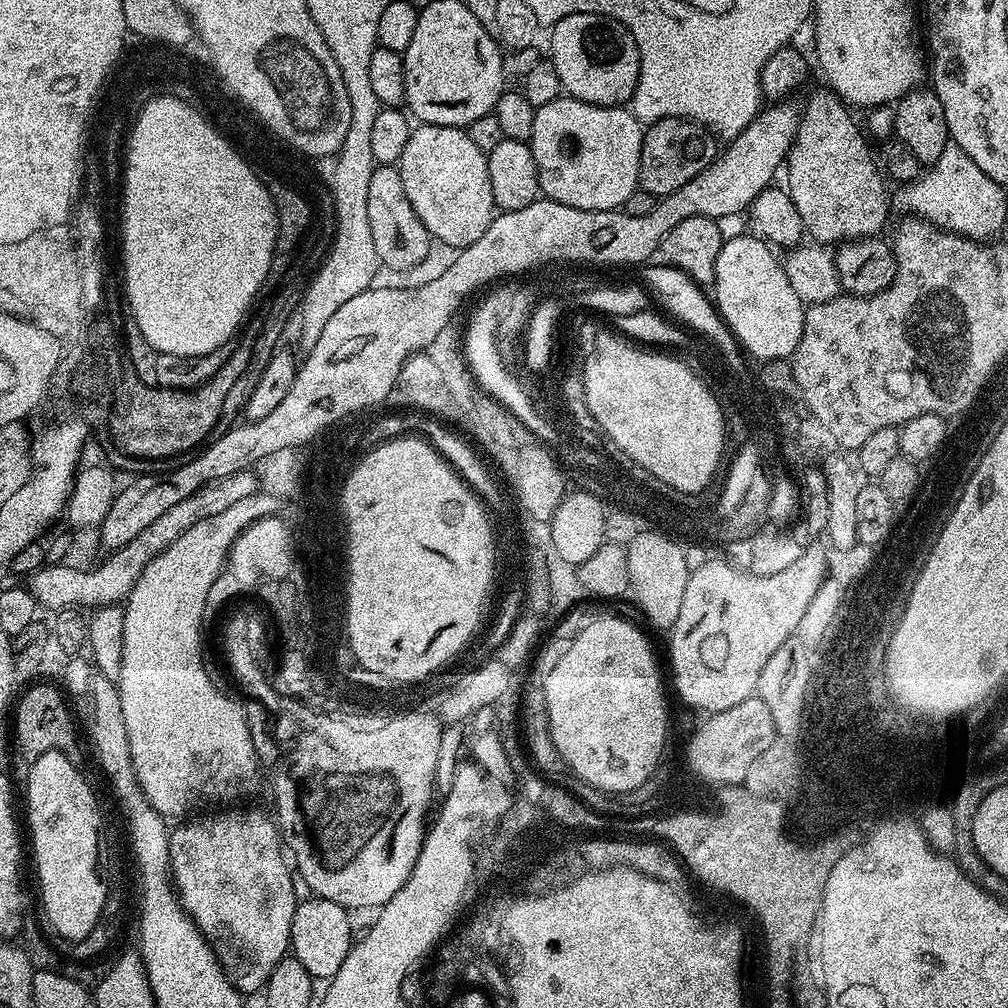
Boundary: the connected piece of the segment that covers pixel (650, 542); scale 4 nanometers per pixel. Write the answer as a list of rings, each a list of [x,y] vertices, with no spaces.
[[[641,530],[626,546],[630,562],[630,592],[640,603],[644,616],[656,628],[670,630],[678,622],[678,610],[686,594],[690,563],[671,535],[660,530]]]

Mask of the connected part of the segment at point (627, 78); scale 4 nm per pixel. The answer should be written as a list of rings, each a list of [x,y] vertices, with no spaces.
[[[575,12],[551,25],[550,59],[558,70],[561,89],[575,100],[614,108],[629,103],[638,86],[640,55],[626,26],[611,16]]]

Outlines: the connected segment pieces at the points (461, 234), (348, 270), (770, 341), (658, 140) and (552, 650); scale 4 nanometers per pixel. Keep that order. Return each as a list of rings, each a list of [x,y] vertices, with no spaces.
[[[437,124],[413,127],[398,167],[402,186],[406,186],[406,198],[410,198],[414,214],[418,214],[433,241],[441,240],[452,250],[459,250],[486,234],[496,208],[490,190],[488,158],[470,142],[465,129]]]
[[[369,86],[360,94],[360,118],[352,118],[351,132],[345,144],[344,155],[337,165],[332,166],[331,175],[335,185],[339,216],[335,217],[336,237],[328,249],[325,264],[316,269],[316,275],[308,281],[304,292],[304,320],[327,320],[350,298],[362,294],[373,287],[376,268],[381,267],[378,250],[374,250],[374,238],[370,234],[370,217],[366,215],[366,193],[370,190],[370,174],[374,174],[377,162],[371,141],[374,118],[378,118],[382,105],[378,102],[374,89]]]
[[[729,235],[725,239],[716,263],[714,304],[721,319],[728,325],[729,330],[739,341],[740,347],[749,357],[757,356],[760,362],[784,362],[796,351],[798,342],[802,338],[806,305],[798,298],[798,294],[794,294],[794,289],[790,286],[790,278],[786,278],[784,273],[783,263],[778,256],[776,260],[777,253],[770,247],[768,241],[759,235],[751,235]]]
[[[680,117],[662,118],[644,128],[642,158],[640,159],[640,183],[643,191],[653,198],[669,196],[678,186],[686,186],[690,178],[702,174],[718,155],[718,140],[702,124]]]
[[[582,604],[569,609],[563,618],[555,625],[555,628],[549,633],[551,639],[539,647],[537,653],[537,656],[539,655],[538,659],[537,656],[533,659],[530,666],[532,672],[527,673],[520,694],[522,728],[523,731],[525,732],[526,730],[528,734],[528,744],[530,746],[530,752],[528,748],[528,754],[533,765],[546,776],[549,776],[548,774],[564,774],[566,765],[564,759],[558,754],[557,747],[554,746],[553,738],[550,734],[549,714],[546,710],[544,677],[548,676],[551,670],[554,670],[561,656],[570,650],[574,638],[581,636],[584,632],[588,632],[590,626],[598,622],[598,616],[596,616],[593,608],[584,605],[585,604]]]

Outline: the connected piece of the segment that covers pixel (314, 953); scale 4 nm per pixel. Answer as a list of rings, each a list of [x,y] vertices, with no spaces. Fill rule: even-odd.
[[[312,896],[309,900],[299,901],[294,910],[292,923],[291,955],[306,966],[313,981],[327,982],[342,970],[342,962],[346,962],[346,954],[350,954],[354,943],[352,936],[352,920],[349,909],[338,902],[324,900],[321,896]]]

